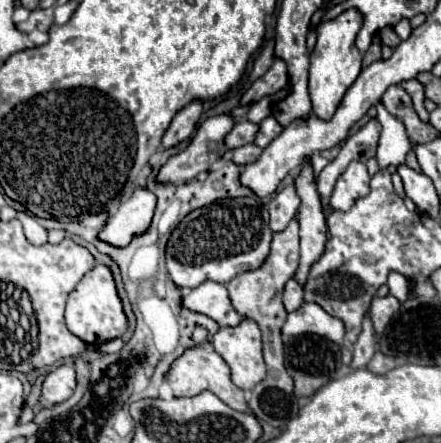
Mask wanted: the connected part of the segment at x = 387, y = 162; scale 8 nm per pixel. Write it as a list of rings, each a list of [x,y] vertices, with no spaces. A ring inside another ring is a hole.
[[[378,102],[378,122],[382,124],[382,134],[380,134],[380,142],[378,142],[378,152],[376,152],[376,160],[380,168],[396,168],[400,164],[404,164],[404,156],[406,152],[412,148],[412,144],[408,142],[404,124],[394,118],[392,114],[388,114],[388,110],[384,110],[384,104]]]

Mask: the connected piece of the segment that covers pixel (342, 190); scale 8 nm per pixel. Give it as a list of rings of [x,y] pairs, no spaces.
[[[352,162],[346,172],[338,178],[332,198],[330,198],[330,206],[334,210],[350,210],[352,204],[360,198],[364,198],[370,192],[370,174],[366,170],[364,162]]]

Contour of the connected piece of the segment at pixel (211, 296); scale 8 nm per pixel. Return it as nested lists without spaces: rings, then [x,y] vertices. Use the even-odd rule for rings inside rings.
[[[204,282],[198,288],[184,292],[184,306],[210,316],[220,326],[238,326],[244,318],[236,314],[228,290],[218,282]]]

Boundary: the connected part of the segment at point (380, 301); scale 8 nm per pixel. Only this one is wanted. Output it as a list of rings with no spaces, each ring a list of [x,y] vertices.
[[[388,294],[386,298],[374,298],[372,300],[372,306],[370,306],[370,318],[372,318],[372,324],[374,324],[374,334],[376,334],[376,342],[380,342],[380,334],[384,332],[386,324],[390,322],[392,314],[400,308],[400,302]]]

